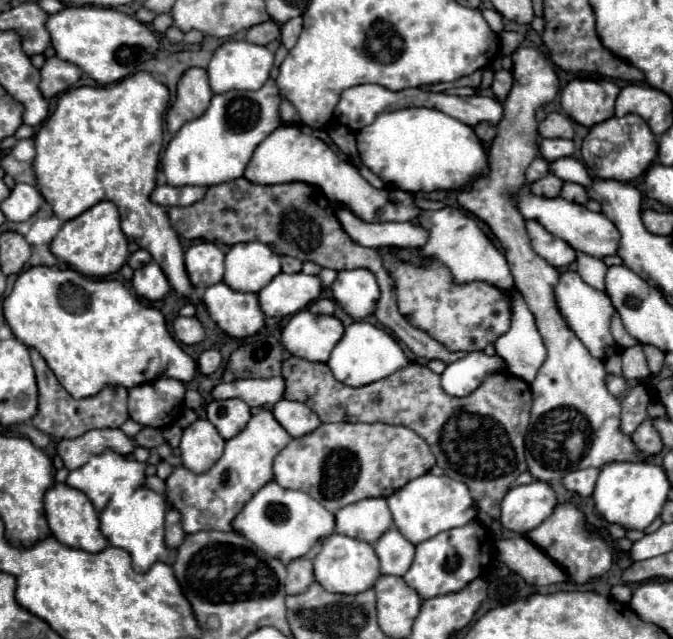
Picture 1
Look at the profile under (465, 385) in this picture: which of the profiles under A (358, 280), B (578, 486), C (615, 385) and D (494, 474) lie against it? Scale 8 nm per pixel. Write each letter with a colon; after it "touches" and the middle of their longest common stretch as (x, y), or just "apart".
A: apart
B: apart
C: apart
D: touches (471, 391)

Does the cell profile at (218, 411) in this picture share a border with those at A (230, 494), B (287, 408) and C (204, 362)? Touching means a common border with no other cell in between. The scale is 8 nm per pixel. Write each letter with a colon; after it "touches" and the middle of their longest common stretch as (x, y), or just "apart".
A: touches (242, 430)
B: apart
C: apart

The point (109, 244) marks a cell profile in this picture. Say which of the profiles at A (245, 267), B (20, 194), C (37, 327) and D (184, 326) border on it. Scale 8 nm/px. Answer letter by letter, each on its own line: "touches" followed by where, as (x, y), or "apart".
A: apart
B: apart
C: touches (87, 276)
D: apart

